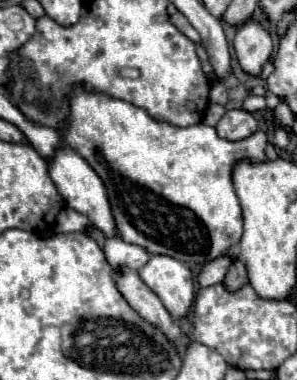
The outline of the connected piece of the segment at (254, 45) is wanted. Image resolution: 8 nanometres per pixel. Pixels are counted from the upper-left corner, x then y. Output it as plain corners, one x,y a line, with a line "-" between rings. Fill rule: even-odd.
253,17
243,21
241,27
237,27
233,47
237,51
237,59
243,67
243,71
251,73
251,75
259,75
261,67
269,61
269,57
273,53
271,35

